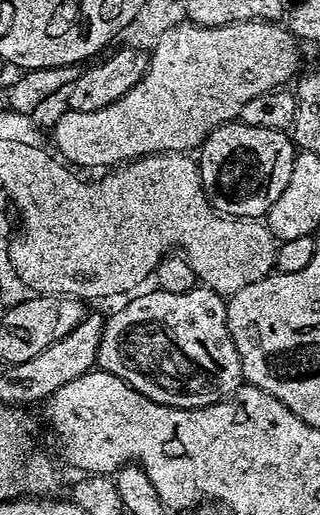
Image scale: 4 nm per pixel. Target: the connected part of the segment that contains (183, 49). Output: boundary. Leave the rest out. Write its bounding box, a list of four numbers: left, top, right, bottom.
[52,20,299,168]

